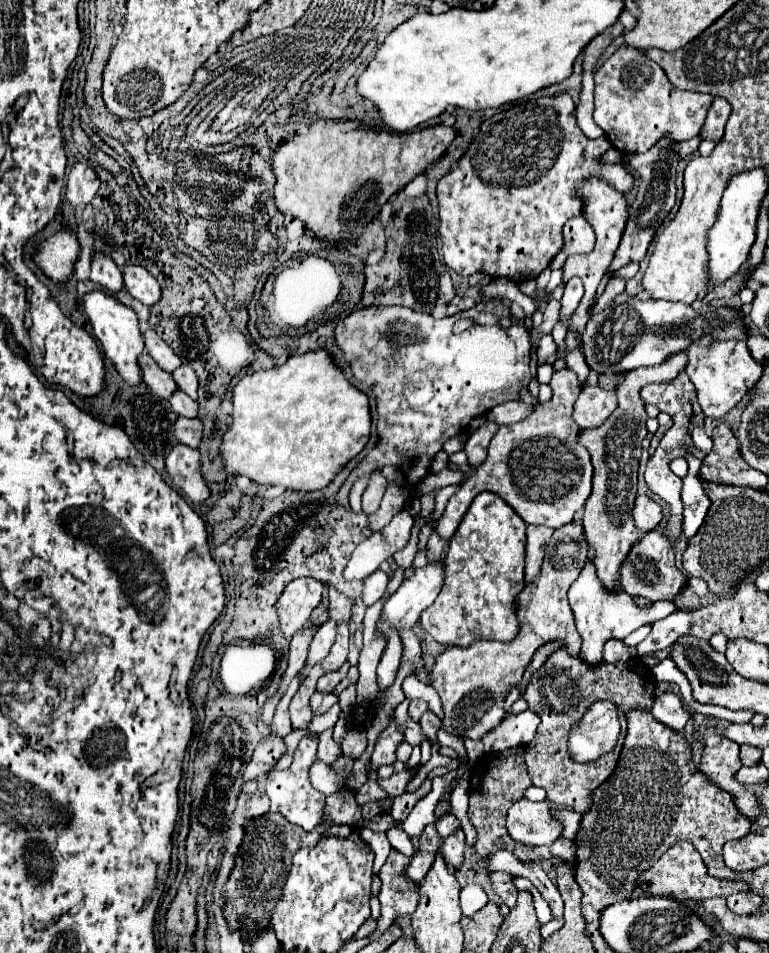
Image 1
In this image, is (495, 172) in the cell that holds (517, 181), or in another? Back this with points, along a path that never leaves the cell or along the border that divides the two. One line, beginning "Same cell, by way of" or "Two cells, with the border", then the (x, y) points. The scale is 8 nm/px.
Same cell, by way of (505, 182)

